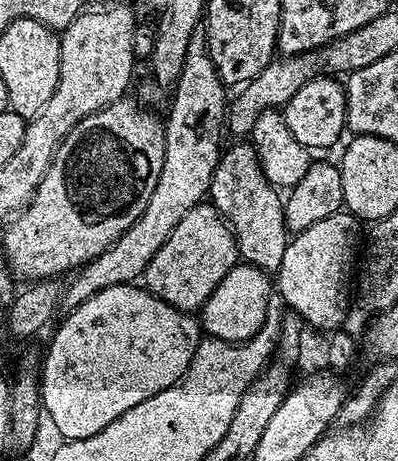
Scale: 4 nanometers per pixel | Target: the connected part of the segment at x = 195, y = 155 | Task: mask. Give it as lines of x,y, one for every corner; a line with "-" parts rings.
206,27
193,30
189,50
185,50
183,69
175,79
173,91
175,97
171,100
171,109
165,115
163,126
165,162
161,166
161,178
157,178
157,186
153,186
149,206
145,206
141,218
137,218
135,225
117,238
108,252
93,258
70,277
71,285
62,289
61,304
64,309
81,306
81,302
93,298
93,294
109,286
138,281
138,276
140,279
146,273
149,262
153,262
153,254
157,254
157,250
165,246
165,238
173,234
177,222
181,222
193,206
204,203
210,193
211,179
221,155
219,139
225,136
229,93
213,66
213,60
209,58

